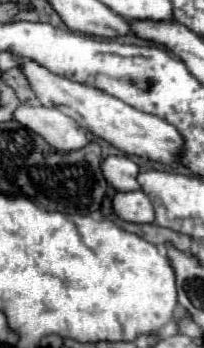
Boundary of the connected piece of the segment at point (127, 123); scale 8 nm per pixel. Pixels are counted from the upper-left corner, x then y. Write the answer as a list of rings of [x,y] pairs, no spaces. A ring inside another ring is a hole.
[[[16,56],[16,60],[18,60],[18,66],[20,66],[22,74],[26,76],[30,88],[34,90],[36,98],[42,102],[42,106],[54,106],[54,108],[62,110],[64,114],[70,114],[70,118],[74,118],[88,132],[110,142],[112,146],[116,146],[118,150],[122,150],[126,154],[150,158],[150,160],[172,164],[172,166],[176,164],[176,156],[180,154],[180,148],[182,148],[182,136],[178,134],[178,130],[174,130],[174,126],[170,126],[162,118],[134,110],[126,102],[122,102],[98,88],[74,82],[62,74],[54,74],[30,58]]]

